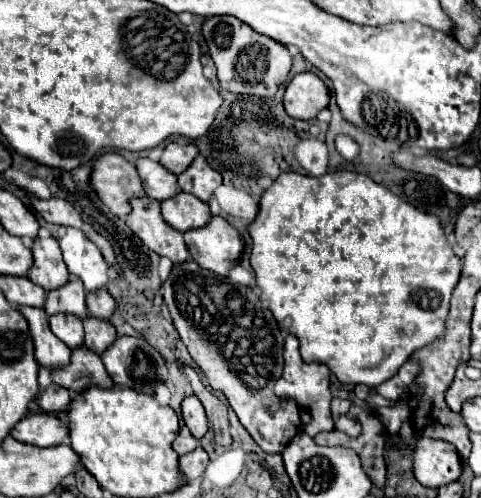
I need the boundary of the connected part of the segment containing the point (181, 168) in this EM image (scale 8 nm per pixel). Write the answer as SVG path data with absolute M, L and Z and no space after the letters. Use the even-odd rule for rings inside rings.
M171 142L171 144L167 144L167 148L161 154L161 164L169 172L181 174L181 172L185 172L189 168L189 164L195 160L197 154L199 154L199 150L197 150L195 144L179 146L177 142Z

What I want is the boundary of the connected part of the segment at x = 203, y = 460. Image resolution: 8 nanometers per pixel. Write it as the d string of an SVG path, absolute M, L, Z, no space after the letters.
M197 446L189 454L179 456L179 472L183 472L183 480L189 482L189 480L199 478L205 472L207 462L209 462L209 456L201 446Z

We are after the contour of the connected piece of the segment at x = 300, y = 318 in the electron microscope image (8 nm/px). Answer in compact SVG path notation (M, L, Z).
M337 170L337 172L327 172L319 178L313 176L303 176L297 172L285 172L281 174L271 188L267 188L261 196L261 210L259 216L251 222L249 234L253 238L253 252L251 252L251 266L257 274L257 286L261 288L261 300L269 302L269 310L277 318L277 322L283 322L283 318L291 318L289 332L299 338L301 344L301 356L305 362L319 360L327 364L327 368L345 384L367 384L367 386L379 386L385 380L393 378L397 370L409 360L409 356L431 344L437 336L443 334L445 330L445 318L449 312L449 298L453 288L459 282L459 258L453 254L441 222L437 216L427 214L417 210L415 206L403 202L397 198L393 192L383 188L381 184L375 184L369 176L357 174L357 172L347 172L347 170Z

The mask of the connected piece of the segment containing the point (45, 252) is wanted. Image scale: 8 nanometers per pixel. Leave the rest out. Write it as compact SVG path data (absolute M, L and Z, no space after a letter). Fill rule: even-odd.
M35 238L33 240L33 266L31 272L27 272L27 278L43 290L59 288L69 280L69 272L65 268L59 244L55 238Z

